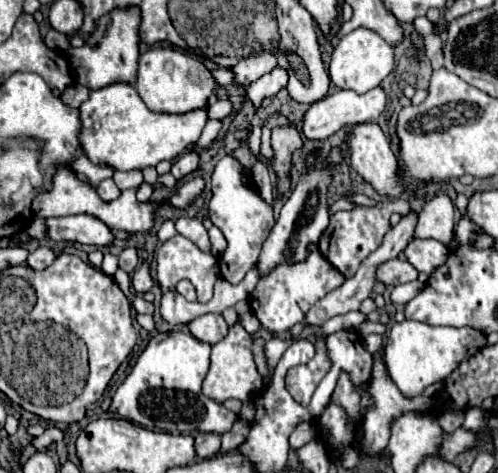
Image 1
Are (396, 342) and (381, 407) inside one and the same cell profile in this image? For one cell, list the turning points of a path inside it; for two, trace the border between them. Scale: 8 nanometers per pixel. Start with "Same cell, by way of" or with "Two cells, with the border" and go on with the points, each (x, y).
Two cells, with the border (384, 336), (383, 357), (385, 369), (388, 369), (389, 377), (392, 378), (397, 389), (400, 389), (400, 392), (405, 397), (412, 398)

